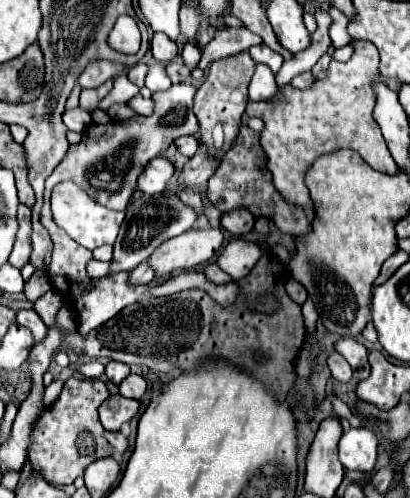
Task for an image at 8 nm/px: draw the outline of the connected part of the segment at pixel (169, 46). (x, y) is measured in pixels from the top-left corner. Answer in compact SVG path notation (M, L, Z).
M155 32L153 40L151 40L151 52L153 52L155 60L169 62L169 60L173 60L177 56L179 48L177 48L177 44L169 36L165 36L161 32Z

